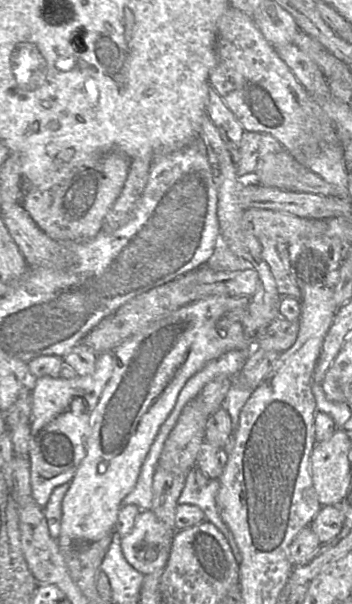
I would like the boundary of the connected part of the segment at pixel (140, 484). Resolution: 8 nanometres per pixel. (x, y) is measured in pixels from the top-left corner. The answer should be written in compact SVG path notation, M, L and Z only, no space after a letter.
M175 424L171 425L167 430L160 448L158 438L155 438L150 450L142 464L137 482L133 490L122 499L121 506L133 504L138 507L140 511L152 508L153 501L153 477L156 470L156 466L163 450L165 441L169 434L175 427Z

